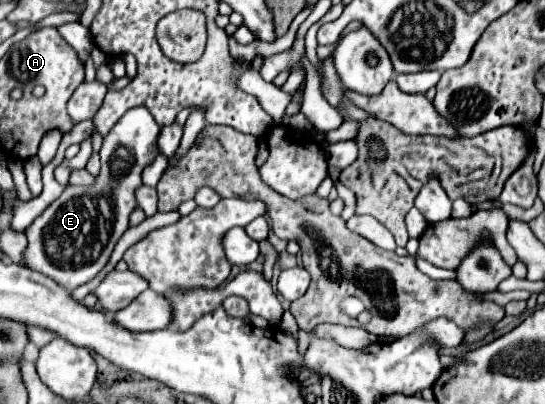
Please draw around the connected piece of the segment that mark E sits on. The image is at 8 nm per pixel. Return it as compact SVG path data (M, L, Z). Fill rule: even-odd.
M145 106L131 108L123 115L123 118L111 128L111 132L105 136L103 146L101 146L101 172L95 176L95 182L91 186L67 186L65 192L45 208L41 216L33 220L33 224L25 230L27 234L27 248L23 252L23 266L41 272L55 280L61 288L65 290L75 290L89 280L93 280L109 262L111 252L121 238L121 234L129 228L129 214L137 208L135 200L135 190L143 186L141 182L141 172L145 166L149 166L157 158L157 136L159 136L159 126L153 120L151 112Z

